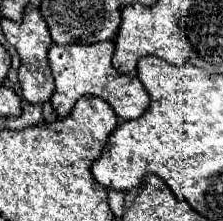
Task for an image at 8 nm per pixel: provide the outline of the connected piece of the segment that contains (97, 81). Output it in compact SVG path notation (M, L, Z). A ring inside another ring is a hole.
M103 41L103 43L91 43L91 45L79 45L79 43L67 43L67 45L57 45L53 43L49 47L47 59L49 67L55 77L55 91L51 95L51 105L57 111L59 117L65 117L75 101L83 95L101 95L117 113L117 117L129 121L137 119L147 111L151 99L141 85L141 81L135 75L121 75L113 69L111 57L113 57L115 45L113 41Z

